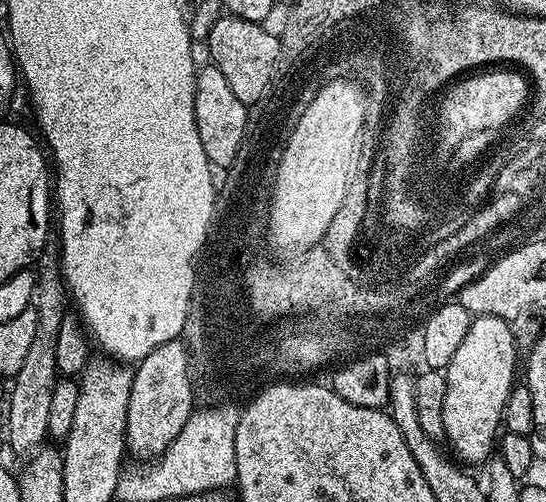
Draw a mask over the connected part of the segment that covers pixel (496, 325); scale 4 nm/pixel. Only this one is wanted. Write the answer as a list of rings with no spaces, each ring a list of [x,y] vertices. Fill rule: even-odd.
[[[477,316],[471,322],[460,349],[456,349],[456,357],[452,357],[444,369],[445,442],[450,443],[451,449],[463,459],[463,464],[485,464],[489,460],[504,423],[506,402],[516,386],[514,370],[517,367],[519,370],[520,348],[514,340],[514,327],[500,317]]]

